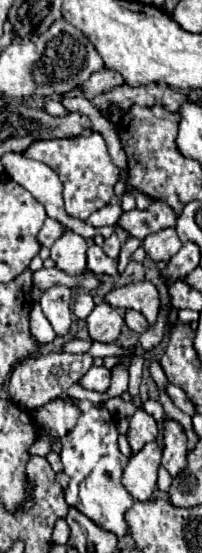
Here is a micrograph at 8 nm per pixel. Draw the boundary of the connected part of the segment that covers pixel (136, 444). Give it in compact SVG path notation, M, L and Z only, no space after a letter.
M136 410L136 414L130 418L130 428L128 428L128 442L132 452L136 454L138 450L142 450L144 444L154 442L158 436L158 426L156 420L146 414L144 410Z

